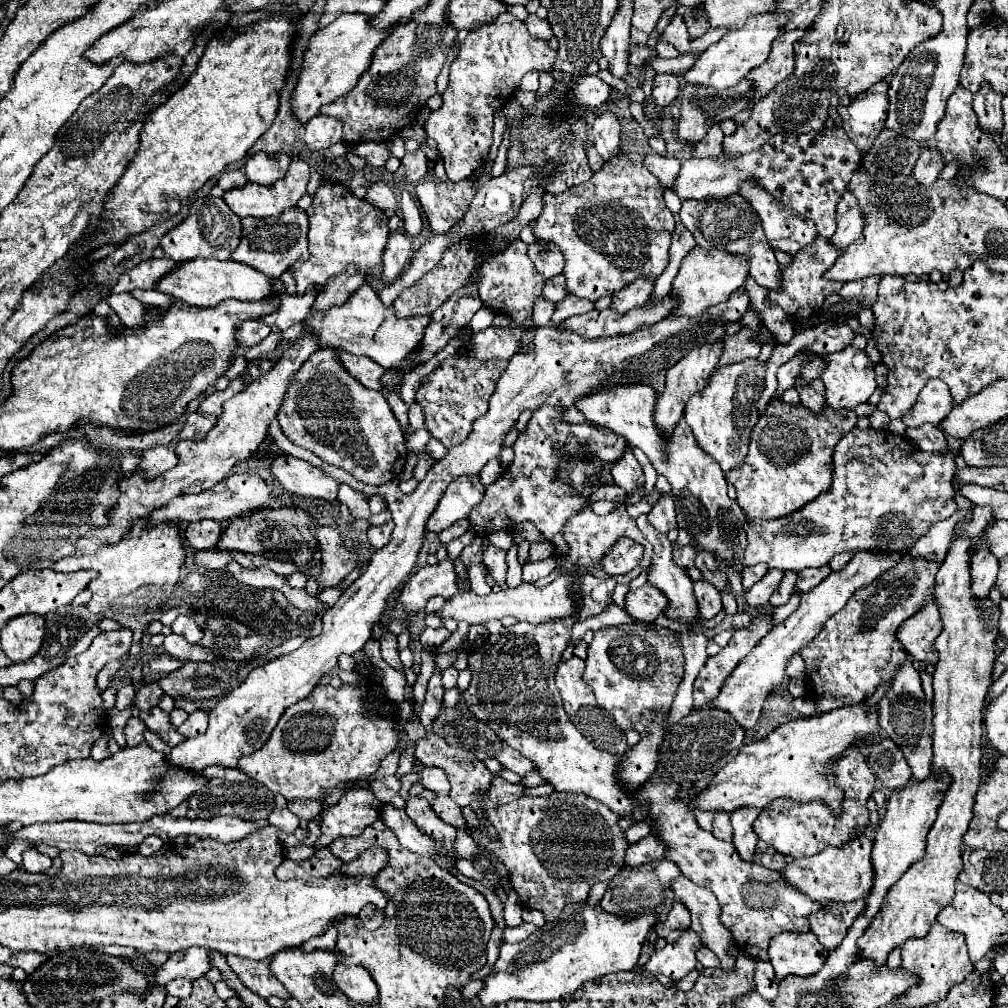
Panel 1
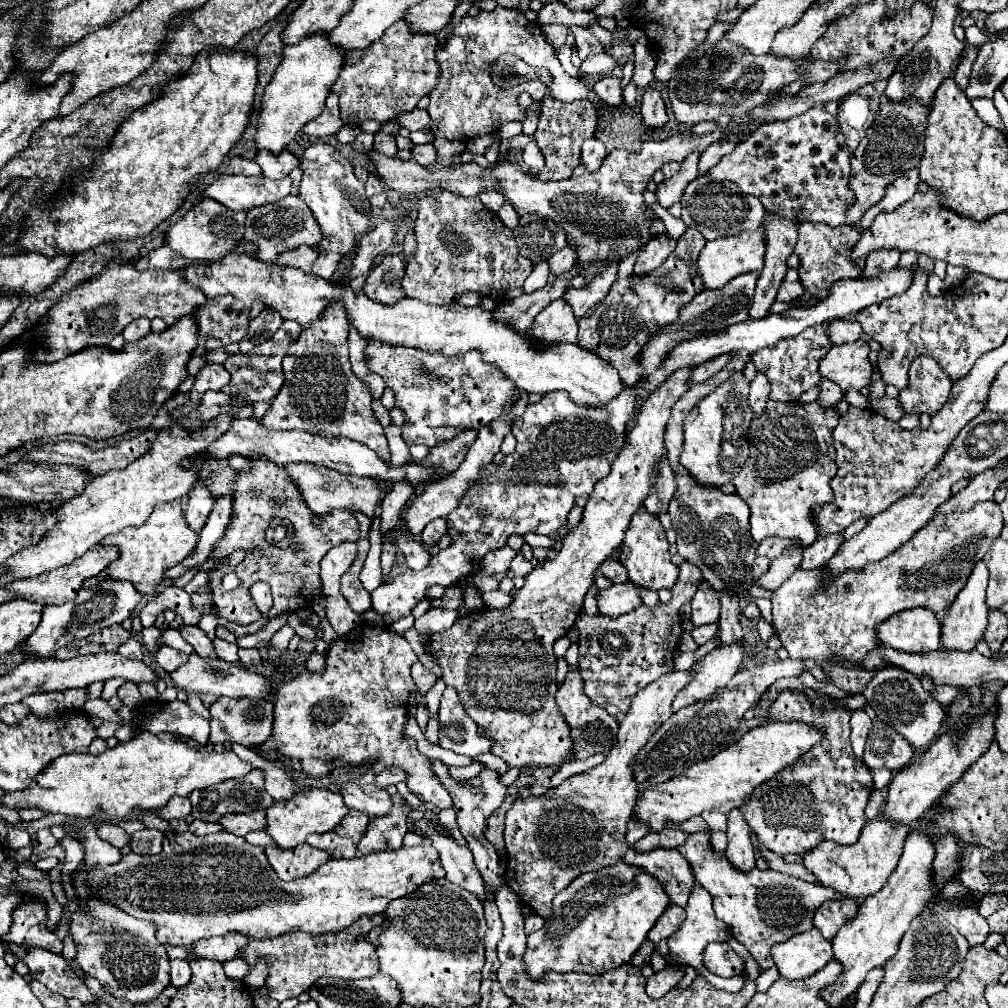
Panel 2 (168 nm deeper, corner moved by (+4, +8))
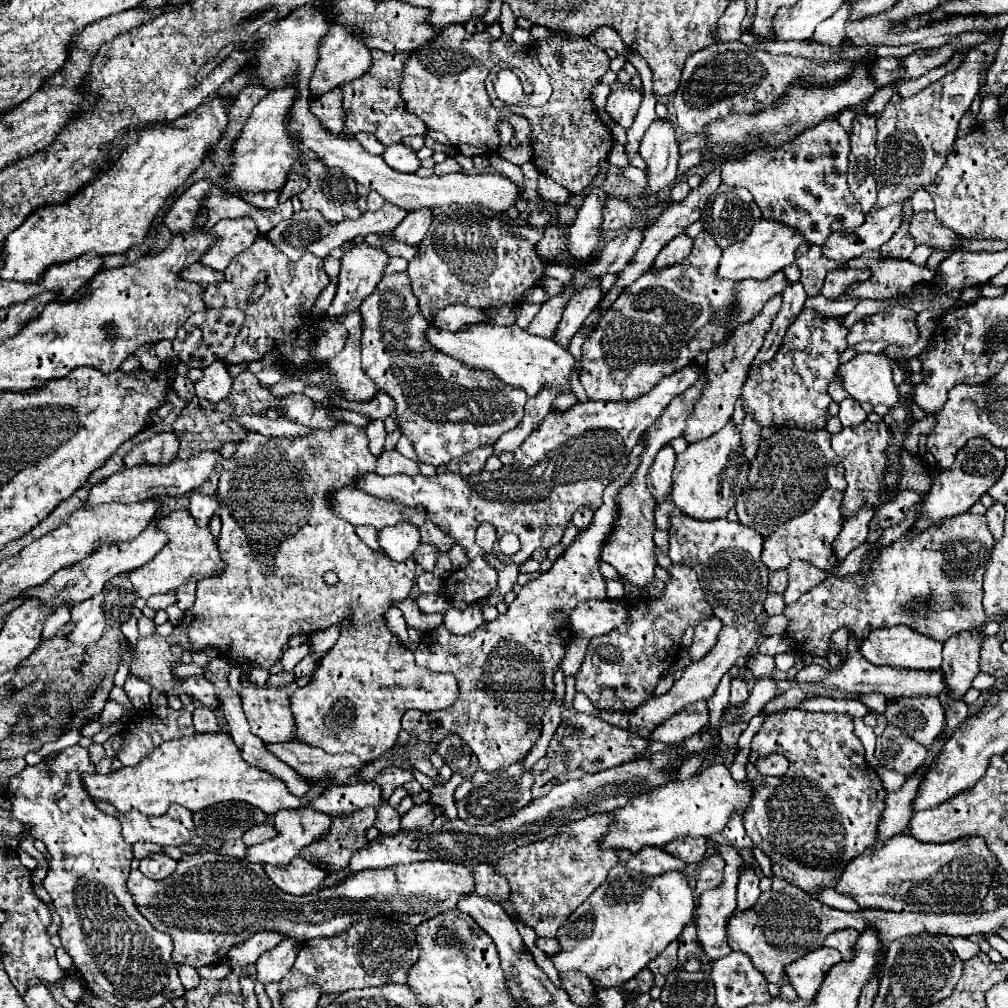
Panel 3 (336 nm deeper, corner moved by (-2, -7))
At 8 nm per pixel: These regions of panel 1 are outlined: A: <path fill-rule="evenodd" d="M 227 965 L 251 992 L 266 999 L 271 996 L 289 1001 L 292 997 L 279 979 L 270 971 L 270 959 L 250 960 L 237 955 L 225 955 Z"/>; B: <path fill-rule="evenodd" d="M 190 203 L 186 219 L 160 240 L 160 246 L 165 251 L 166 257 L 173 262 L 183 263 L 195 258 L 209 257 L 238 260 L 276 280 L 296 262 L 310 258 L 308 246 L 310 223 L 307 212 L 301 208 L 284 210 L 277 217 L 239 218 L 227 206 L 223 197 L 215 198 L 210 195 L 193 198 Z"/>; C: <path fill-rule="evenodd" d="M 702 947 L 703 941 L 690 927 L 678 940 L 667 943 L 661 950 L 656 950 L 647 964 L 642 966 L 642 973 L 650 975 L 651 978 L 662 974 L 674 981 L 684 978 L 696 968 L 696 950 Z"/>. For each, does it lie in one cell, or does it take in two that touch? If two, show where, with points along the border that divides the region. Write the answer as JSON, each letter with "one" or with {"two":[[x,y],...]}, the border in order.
{"A":"one","B":{"two":[[242,218],[240,220],[240,241],[230,254],[231,258]]},"C":"one"}

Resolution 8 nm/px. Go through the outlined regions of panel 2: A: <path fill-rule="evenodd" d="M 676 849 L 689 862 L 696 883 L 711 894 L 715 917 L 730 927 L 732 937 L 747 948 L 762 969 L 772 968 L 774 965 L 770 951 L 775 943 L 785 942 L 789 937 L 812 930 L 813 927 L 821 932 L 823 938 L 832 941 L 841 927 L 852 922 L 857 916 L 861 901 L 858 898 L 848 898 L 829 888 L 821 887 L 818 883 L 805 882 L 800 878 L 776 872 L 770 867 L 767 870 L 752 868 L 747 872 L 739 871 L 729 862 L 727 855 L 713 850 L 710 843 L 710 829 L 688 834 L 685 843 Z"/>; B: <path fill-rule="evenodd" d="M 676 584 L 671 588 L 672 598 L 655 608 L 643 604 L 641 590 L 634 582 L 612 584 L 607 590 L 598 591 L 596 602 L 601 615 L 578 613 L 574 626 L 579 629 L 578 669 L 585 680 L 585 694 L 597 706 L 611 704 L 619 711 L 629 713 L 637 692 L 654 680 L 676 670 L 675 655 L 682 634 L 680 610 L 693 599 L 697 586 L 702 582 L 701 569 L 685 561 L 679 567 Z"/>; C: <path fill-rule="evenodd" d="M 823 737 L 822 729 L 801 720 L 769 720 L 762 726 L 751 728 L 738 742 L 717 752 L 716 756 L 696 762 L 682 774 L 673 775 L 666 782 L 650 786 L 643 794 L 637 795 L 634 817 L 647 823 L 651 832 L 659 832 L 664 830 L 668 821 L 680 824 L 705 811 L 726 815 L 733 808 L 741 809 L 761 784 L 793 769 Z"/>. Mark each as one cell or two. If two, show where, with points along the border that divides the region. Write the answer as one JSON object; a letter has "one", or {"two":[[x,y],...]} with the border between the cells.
{"A":{"two":[[844,897],[826,900],[813,913],[811,921],[814,926]]},"B":{"two":[[643,605],[641,604],[615,617],[601,615]]},"C":"one"}

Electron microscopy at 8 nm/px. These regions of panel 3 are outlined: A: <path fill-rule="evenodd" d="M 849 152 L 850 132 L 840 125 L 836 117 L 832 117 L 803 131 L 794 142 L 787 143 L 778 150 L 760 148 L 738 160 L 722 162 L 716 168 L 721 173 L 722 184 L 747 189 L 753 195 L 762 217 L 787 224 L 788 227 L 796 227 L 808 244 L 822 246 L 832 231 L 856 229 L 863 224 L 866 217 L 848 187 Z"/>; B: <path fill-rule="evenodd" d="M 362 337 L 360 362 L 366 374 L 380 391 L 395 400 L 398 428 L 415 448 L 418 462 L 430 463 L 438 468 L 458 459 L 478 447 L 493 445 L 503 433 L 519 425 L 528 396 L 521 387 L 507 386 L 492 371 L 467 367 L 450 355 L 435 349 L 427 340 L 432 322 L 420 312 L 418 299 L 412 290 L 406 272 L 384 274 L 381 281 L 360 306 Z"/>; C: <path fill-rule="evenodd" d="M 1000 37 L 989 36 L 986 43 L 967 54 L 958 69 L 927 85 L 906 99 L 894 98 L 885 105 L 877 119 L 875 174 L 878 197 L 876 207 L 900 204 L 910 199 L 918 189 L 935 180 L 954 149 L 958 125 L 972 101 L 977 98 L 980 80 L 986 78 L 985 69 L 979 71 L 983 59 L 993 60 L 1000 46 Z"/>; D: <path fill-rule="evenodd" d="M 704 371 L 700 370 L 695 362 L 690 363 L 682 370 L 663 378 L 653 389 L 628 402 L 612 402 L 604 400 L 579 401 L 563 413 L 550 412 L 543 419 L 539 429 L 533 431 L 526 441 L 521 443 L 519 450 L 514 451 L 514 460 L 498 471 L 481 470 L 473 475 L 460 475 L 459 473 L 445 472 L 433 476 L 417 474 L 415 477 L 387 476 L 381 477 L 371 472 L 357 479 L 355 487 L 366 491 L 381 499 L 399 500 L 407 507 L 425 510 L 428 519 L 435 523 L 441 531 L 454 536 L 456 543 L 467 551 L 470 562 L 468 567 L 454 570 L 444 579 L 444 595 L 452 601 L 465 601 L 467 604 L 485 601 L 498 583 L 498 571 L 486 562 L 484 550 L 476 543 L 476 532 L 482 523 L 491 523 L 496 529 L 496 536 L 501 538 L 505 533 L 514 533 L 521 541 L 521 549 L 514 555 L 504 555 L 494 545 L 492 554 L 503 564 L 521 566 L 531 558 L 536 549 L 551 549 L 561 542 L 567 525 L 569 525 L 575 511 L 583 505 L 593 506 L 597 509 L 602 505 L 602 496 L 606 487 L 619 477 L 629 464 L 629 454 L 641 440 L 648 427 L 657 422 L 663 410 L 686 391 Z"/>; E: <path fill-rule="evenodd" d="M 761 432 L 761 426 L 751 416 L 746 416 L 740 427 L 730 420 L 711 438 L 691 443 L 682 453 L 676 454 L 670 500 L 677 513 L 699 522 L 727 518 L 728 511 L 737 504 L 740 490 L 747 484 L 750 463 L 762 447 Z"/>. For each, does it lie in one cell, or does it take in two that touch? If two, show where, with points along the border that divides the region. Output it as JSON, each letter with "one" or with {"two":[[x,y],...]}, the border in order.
{"A":"one","B":"one","C":"one","D":"one","E":{"two":[[739,427],[741,452],[743,458],[749,464]]}}

